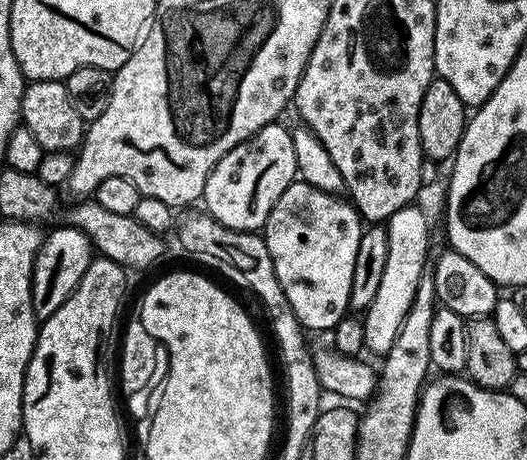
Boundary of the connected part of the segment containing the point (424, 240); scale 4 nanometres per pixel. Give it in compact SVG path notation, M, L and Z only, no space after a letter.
M418 204L400 208L400 212L392 212L384 225L388 232L388 261L384 264L380 289L362 318L365 349L378 354L377 356L386 355L392 344L396 344L396 336L404 324L404 316L408 316L408 308L412 308L416 288L420 288L420 276L428 269L428 259L431 257L430 218Z

